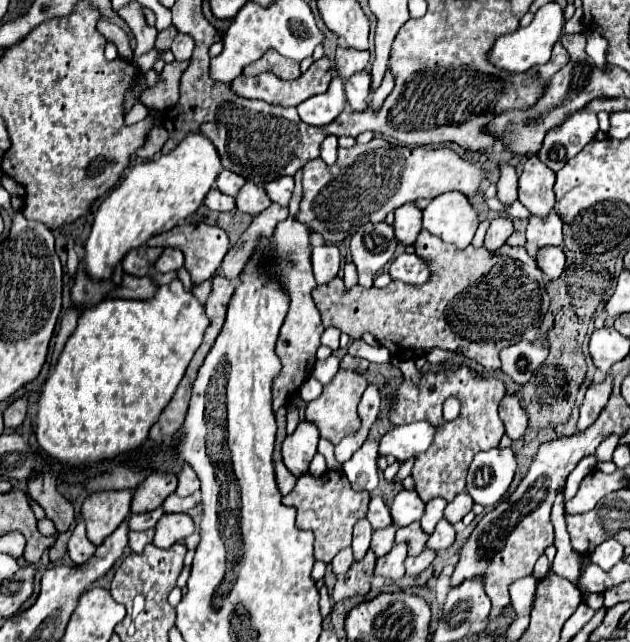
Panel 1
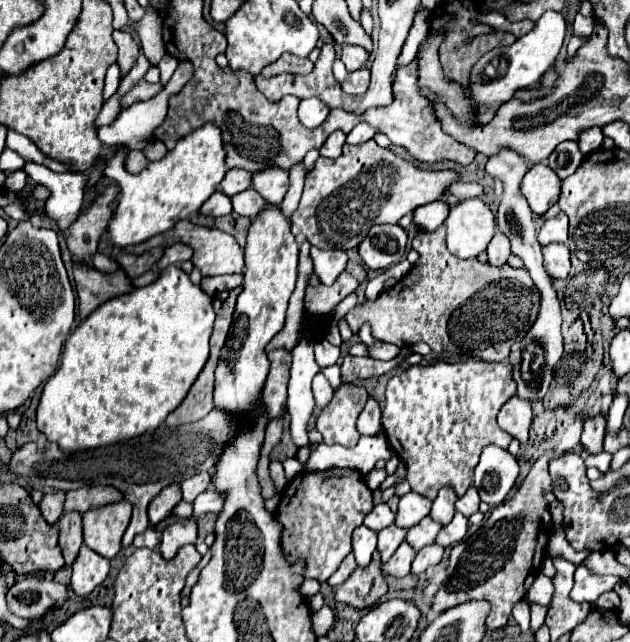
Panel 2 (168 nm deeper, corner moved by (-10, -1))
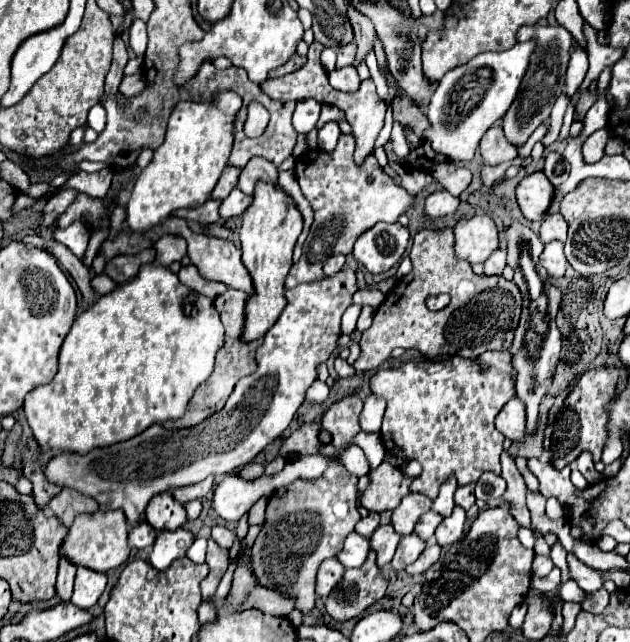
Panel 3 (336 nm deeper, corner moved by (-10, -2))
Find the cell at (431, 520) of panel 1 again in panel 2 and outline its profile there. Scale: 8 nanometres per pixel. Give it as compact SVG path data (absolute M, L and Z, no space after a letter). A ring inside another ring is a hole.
M444 487L440 489L438 497L434 499L434 505L432 505L432 511L430 511L430 517L440 523L440 525L448 525L454 517L454 503L456 503L456 495L450 487Z

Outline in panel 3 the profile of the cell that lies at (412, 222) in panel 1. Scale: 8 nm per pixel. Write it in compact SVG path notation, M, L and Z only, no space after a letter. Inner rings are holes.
M438 190L426 198L426 214L430 218L442 218L446 214L456 212L458 204L460 204L460 200L456 196L452 196L446 190Z

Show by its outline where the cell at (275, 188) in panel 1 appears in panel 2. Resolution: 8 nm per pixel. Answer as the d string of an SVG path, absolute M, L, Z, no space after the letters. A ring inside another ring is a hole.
M278 167L264 169L254 175L252 187L272 205L280 205L284 201L286 189L288 189L288 171L282 171Z

